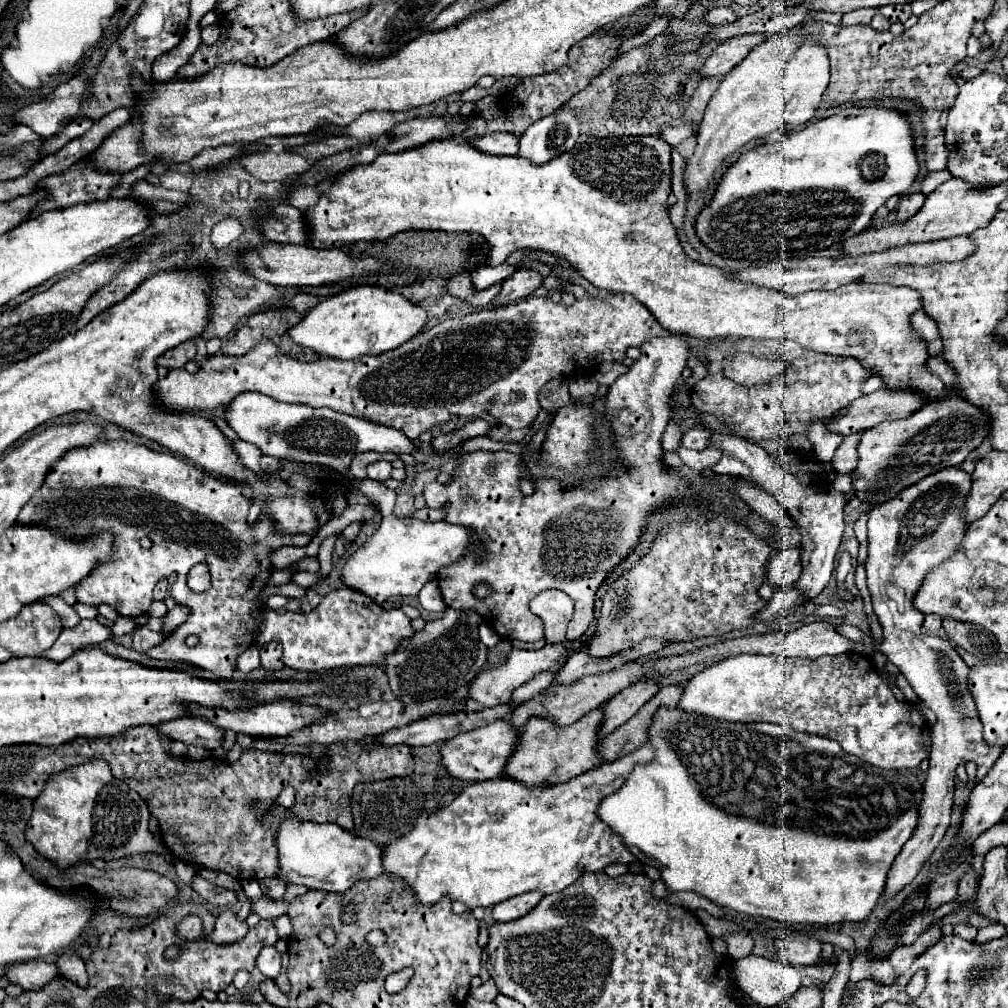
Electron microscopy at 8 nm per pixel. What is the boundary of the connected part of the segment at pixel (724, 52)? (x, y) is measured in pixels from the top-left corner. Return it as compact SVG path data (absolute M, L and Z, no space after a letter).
M748 34L748 36L736 36L736 38L722 42L706 60L702 68L702 76L728 74L732 68L738 66L738 62L742 62L750 54L752 48L756 48L764 40L766 40L764 34Z

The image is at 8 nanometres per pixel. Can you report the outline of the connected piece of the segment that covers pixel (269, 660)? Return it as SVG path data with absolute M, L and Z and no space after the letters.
M278 642L266 644L264 648L260 648L260 664L266 670L278 670L282 668L282 646Z

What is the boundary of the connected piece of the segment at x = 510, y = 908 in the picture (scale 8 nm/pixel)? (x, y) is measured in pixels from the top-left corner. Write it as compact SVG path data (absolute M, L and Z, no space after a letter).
M526 892L514 898L508 898L506 902L500 902L498 906L494 906L492 916L496 922L510 922L510 920L518 920L522 916L526 916L532 908L538 906L538 902L542 900L544 894L540 892Z

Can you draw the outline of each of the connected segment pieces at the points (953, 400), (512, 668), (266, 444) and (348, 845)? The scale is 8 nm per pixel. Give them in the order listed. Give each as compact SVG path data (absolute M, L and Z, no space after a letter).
M948 392L946 398L928 402L906 420L882 422L866 430L858 444L860 462L854 470L858 474L858 480L854 482L856 496L876 506L922 480L926 474L934 474L934 470L960 466L968 454L990 436L990 426L988 410L968 402L964 396L960 398L958 394Z
M570 644L570 646L542 646L538 650L512 650L510 656L508 656L508 662L506 664L500 664L500 666L492 666L488 668L486 672L482 672L472 684L470 684L470 692L468 692L468 704L466 704L466 710L470 712L478 712L478 710L484 710L484 708L494 708L498 704L504 704L504 702L510 702L510 696L512 692L526 684L530 678L534 678L534 674L538 672L544 672L544 670L556 670L556 662L560 658L568 658L576 648L580 648L582 644Z
M246 392L242 396L238 396L232 404L230 410L226 414L228 424L234 428L234 432L240 436L240 440L252 442L256 444L262 454L274 456L274 458L294 458L300 462L312 462L312 464L320 464L338 472L344 472L350 468L350 462L356 454L360 452L382 452L382 454L412 454L418 450L416 442L406 438L404 434L400 434L400 430L392 428L392 426L384 426L384 424L376 424L370 420L362 420L356 416L348 416L348 414L340 414L334 412L330 408L312 408L312 406L302 406L302 404L282 404L270 396L262 396L258 392Z
M288 816L280 826L278 850L282 866L278 878L286 880L288 884L308 886L312 890L344 892L358 880L370 880L384 874L382 866L384 848L372 840L342 830L336 824L314 824L314 822L302 824L294 816Z

